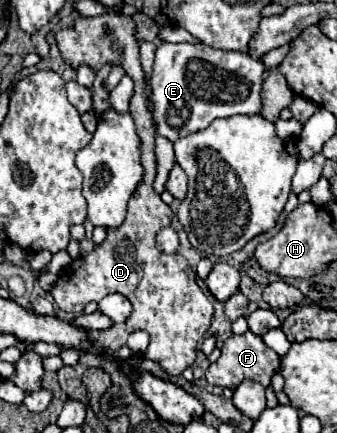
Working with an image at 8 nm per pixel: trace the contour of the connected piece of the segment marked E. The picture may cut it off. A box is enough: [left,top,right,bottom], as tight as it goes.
[152,43,264,141]

